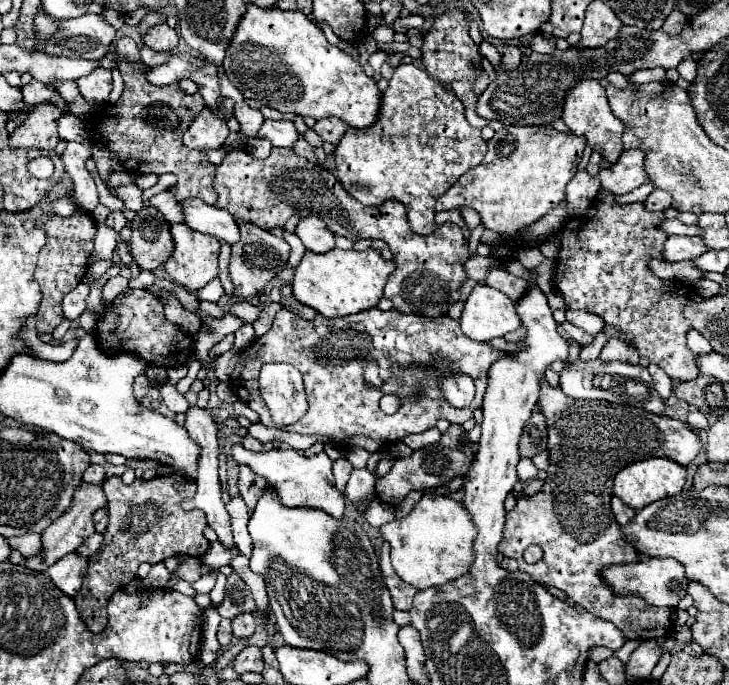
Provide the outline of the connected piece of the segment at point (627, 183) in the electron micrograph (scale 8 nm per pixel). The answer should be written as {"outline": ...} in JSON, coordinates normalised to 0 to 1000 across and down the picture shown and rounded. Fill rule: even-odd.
{"outline":[[[874,218],[855,220],[838,247],[827,247],[822,253],[824,273],[835,276],[844,285],[855,285],[879,273],[890,261],[885,253],[885,226],[888,223]]]}

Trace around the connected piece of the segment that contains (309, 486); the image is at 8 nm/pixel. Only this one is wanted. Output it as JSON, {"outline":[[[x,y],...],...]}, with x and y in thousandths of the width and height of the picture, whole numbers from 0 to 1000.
{"outline":[[[320,650],[320,670],[331,679],[342,679],[350,691],[361,693],[366,705],[380,717],[388,737],[432,740],[432,743],[443,743],[454,755],[471,755],[473,723],[454,705],[457,673],[446,661],[438,661],[429,667],[418,667],[405,655],[394,655],[394,658],[372,655],[366,661],[347,661],[347,658],[339,658],[333,650]]]}

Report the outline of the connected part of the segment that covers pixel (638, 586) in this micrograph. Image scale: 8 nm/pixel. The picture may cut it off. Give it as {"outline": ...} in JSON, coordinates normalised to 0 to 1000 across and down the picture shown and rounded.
{"outline":[[[882,816],[874,822],[860,822],[860,825],[838,825],[838,828],[827,828],[822,834],[822,839],[827,842],[827,848],[833,851],[833,857],[838,863],[844,863],[844,869],[874,869],[882,872],[882,877],[888,877],[890,883],[898,886],[929,886],[934,869],[937,869],[937,854],[942,854],[942,845],[937,839],[937,825],[931,825],[926,816]]]}

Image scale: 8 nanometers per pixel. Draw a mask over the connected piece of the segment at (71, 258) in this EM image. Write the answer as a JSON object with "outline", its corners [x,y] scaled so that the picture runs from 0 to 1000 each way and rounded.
{"outline":[[[122,314],[62,317],[56,323],[56,331],[64,340],[64,355],[53,366],[53,381],[48,390],[48,407],[53,410],[59,425],[59,439],[48,466],[51,466],[51,486],[73,486],[73,480],[86,466],[86,454],[84,454],[86,434],[111,413],[119,396],[119,381],[128,366],[128,346],[133,334],[130,334],[128,317]]]}

